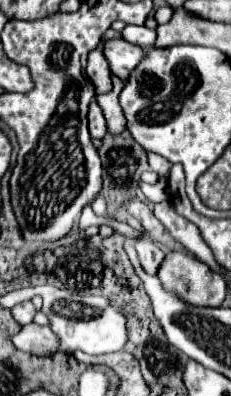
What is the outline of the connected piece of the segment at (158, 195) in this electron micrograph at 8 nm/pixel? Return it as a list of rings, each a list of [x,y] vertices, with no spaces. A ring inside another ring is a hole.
[[[160,178],[154,185],[149,185],[142,181],[139,182],[140,190],[144,196],[153,203],[163,202],[169,199],[167,185],[168,180],[166,178]]]

